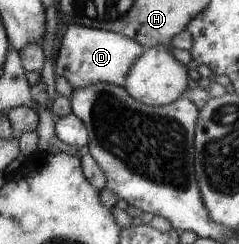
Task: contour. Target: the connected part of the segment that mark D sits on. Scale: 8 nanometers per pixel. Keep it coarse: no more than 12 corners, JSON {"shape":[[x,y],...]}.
{"shape":[[71,23],[54,75],[123,87],[142,44]]}

